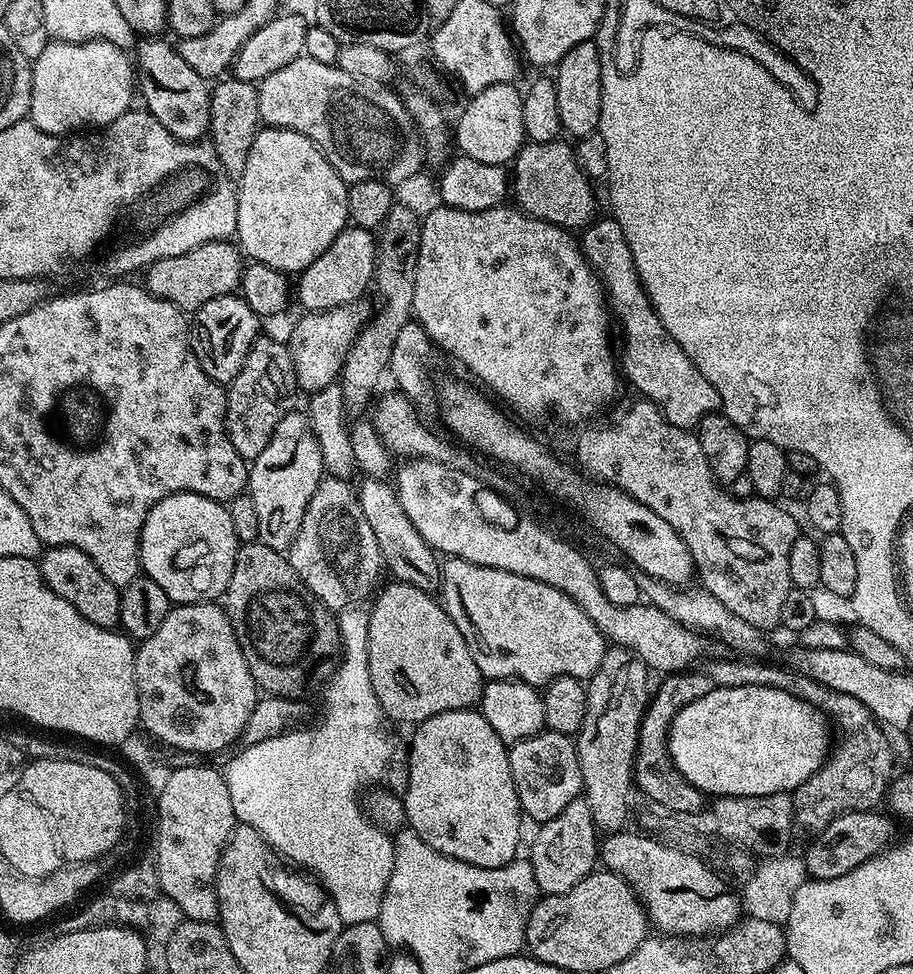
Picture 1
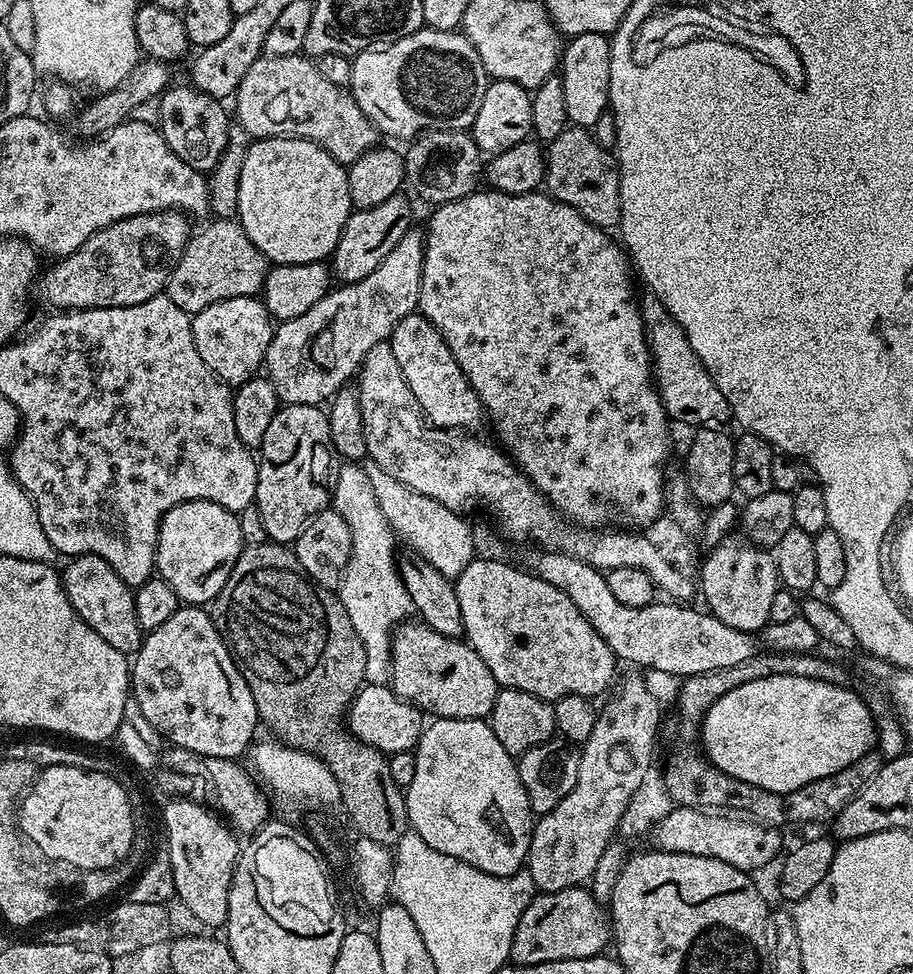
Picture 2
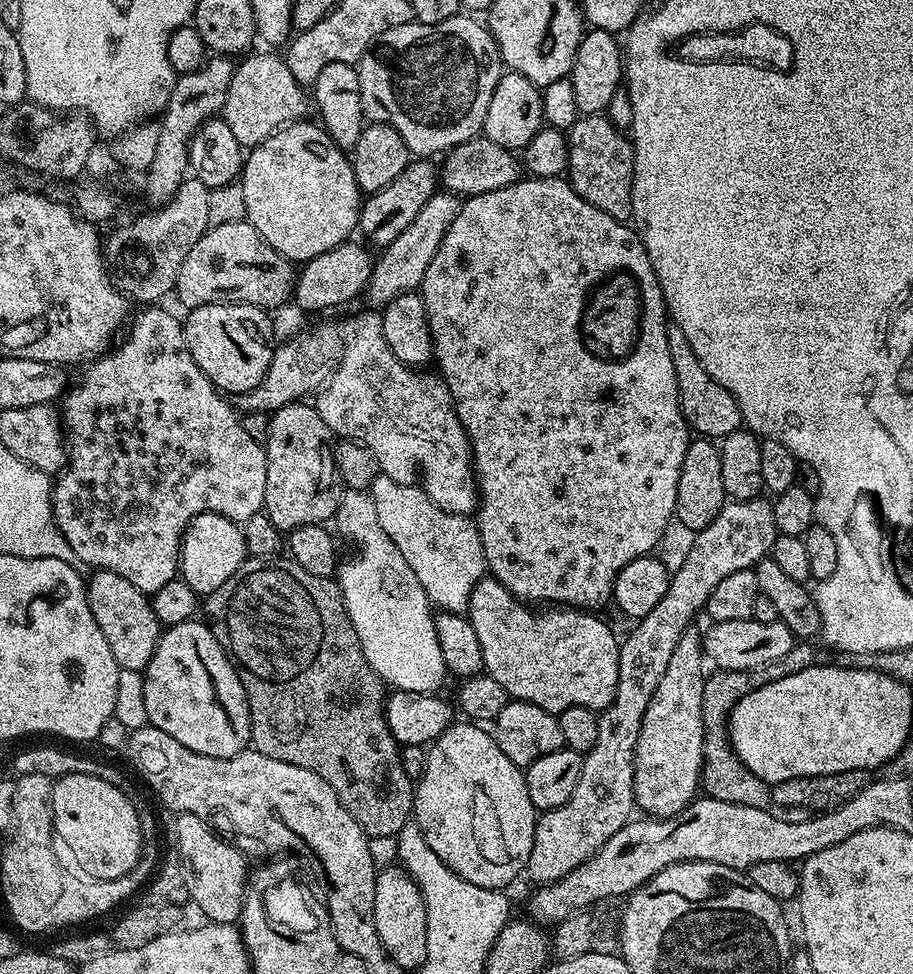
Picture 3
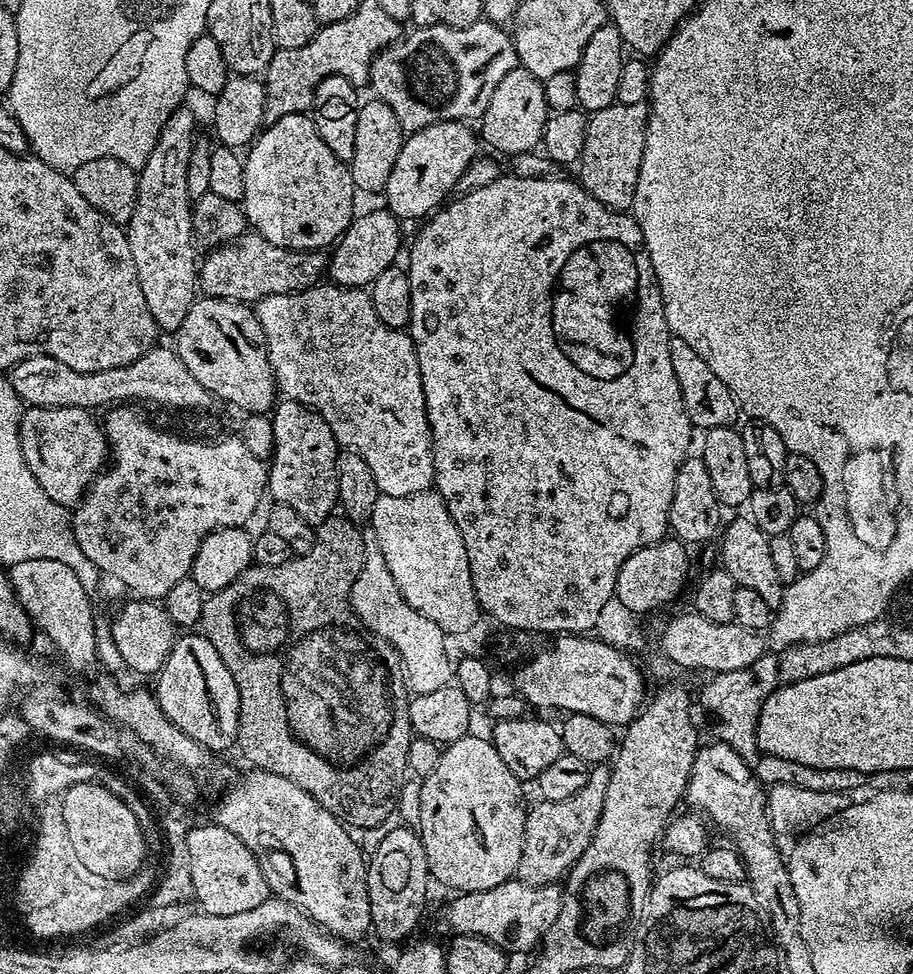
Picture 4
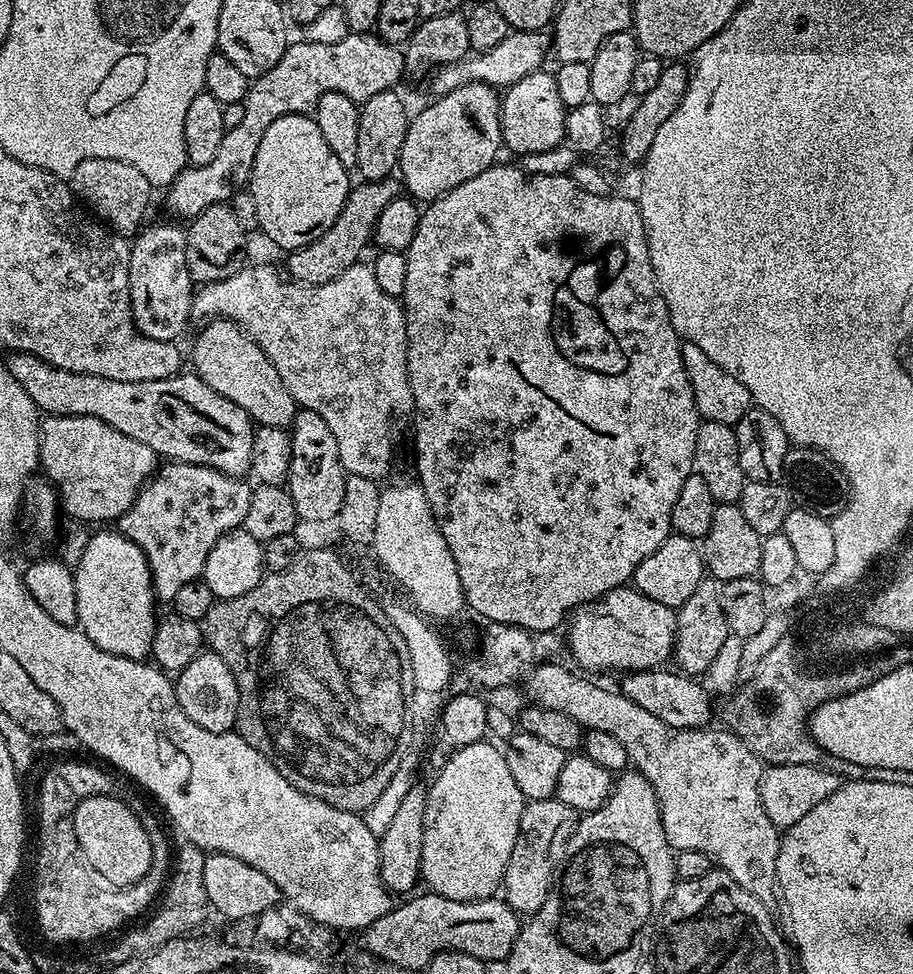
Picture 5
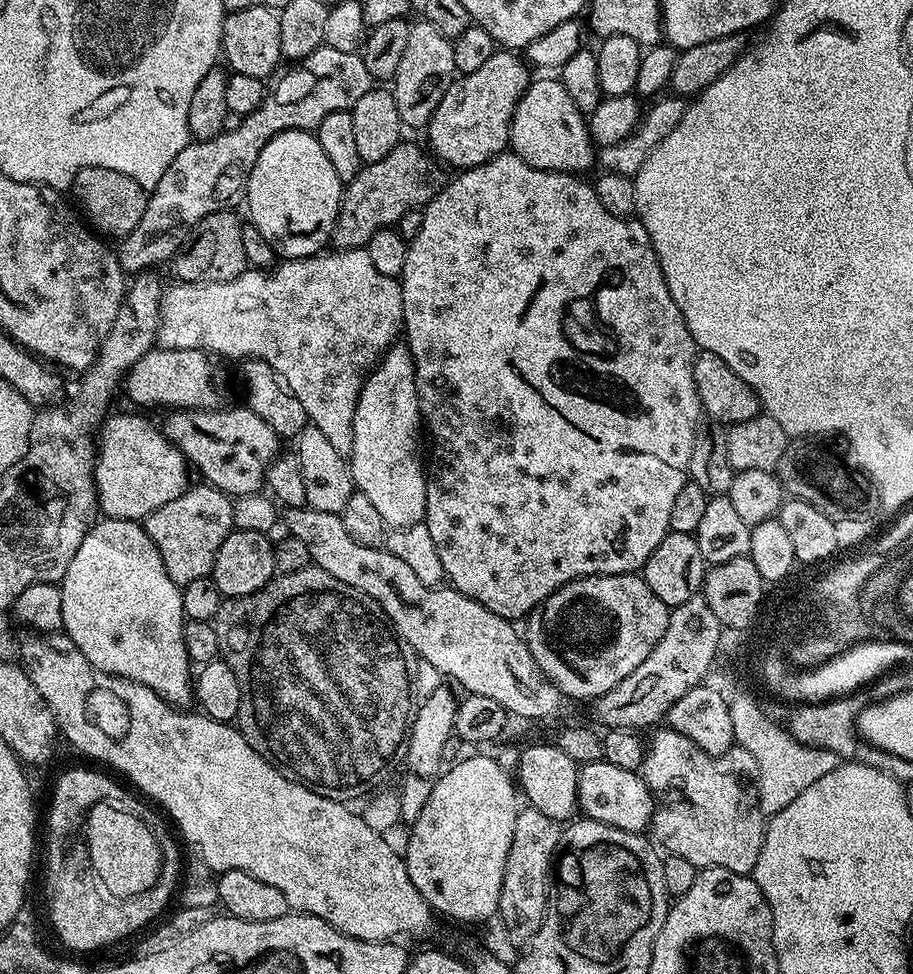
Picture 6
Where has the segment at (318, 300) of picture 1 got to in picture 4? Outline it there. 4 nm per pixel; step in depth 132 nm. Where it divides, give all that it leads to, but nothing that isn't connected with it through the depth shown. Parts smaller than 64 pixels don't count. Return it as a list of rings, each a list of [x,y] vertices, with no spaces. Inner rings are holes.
[[[443,120],[411,133],[398,151],[397,162],[383,190],[383,199],[388,199],[386,208],[401,222],[435,213],[456,192],[456,183],[466,174],[466,166],[477,159],[476,140],[478,144],[473,125],[463,120]]]

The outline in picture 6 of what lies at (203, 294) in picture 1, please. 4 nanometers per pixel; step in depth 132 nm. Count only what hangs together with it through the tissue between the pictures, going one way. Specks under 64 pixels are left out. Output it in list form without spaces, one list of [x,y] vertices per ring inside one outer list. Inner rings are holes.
[[[399,142],[381,161],[364,164],[360,173],[347,181],[340,198],[340,213],[332,227],[333,249],[363,248],[379,228],[399,225],[407,211],[423,209],[442,187],[441,165],[423,147]]]

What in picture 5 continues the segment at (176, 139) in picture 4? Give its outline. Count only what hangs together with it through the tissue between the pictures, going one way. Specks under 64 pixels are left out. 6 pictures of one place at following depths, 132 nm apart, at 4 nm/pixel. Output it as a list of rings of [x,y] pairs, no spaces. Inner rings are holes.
[[[150,224],[135,233],[128,250],[132,321],[141,336],[172,342],[193,319],[194,281],[186,266],[186,232],[176,224]]]

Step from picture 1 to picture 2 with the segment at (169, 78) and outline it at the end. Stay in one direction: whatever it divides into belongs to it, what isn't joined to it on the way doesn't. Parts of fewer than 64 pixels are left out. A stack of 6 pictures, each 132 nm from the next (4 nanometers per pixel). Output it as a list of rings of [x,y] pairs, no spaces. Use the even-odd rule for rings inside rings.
[[[191,86],[185,88],[169,87],[159,97],[160,120],[158,127],[164,136],[166,146],[186,162],[194,170],[209,173],[222,158],[222,150],[226,150],[228,129],[230,127],[230,112],[223,108],[221,101],[215,96],[200,92]]]

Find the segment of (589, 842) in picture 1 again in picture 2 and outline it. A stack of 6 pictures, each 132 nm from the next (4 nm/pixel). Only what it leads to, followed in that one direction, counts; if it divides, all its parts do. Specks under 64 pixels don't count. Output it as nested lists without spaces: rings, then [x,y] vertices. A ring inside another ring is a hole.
[[[628,676],[620,684],[616,693],[611,693],[612,701],[599,709],[594,730],[590,738],[579,749],[578,782],[554,810],[543,813],[535,821],[532,841],[528,847],[526,871],[532,875],[533,885],[540,892],[557,892],[574,888],[588,882],[595,872],[595,866],[606,850],[607,844],[617,835],[623,812],[627,810],[634,790],[641,785],[646,770],[653,767],[652,751],[656,748],[656,727],[660,724],[660,704],[648,684],[640,676]]]

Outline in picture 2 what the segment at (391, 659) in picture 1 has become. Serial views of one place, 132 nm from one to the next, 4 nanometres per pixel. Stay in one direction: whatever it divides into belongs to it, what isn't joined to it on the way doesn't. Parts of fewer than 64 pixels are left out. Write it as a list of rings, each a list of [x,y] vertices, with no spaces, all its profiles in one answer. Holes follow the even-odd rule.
[[[405,622],[392,633],[392,670],[390,687],[397,696],[416,705],[421,712],[431,714],[442,720],[483,720],[491,717],[494,710],[494,698],[500,693],[490,666],[478,658],[471,644],[460,638],[438,634],[429,624],[423,622]]]

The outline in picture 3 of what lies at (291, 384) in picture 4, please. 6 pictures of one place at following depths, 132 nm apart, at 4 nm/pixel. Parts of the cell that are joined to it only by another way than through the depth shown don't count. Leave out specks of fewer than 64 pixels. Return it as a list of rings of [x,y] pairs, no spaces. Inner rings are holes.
[[[368,310],[372,312],[360,312],[357,316],[352,316],[345,322],[341,328],[338,328],[338,363],[335,372],[331,373],[330,386],[332,384],[332,392],[321,391],[315,397],[314,407],[316,413],[322,418],[322,422],[326,422],[326,426],[332,431],[333,437],[343,438],[346,440],[354,440],[357,444],[365,444],[370,450],[370,454],[374,454],[377,469],[381,473],[388,475],[396,483],[402,483],[410,487],[418,487],[423,490],[429,497],[446,512],[452,512],[454,515],[467,517],[469,513],[477,507],[478,489],[476,487],[476,478],[472,466],[472,447],[468,445],[468,435],[462,426],[462,422],[458,418],[455,407],[452,403],[452,395],[449,394],[447,386],[439,375],[419,376],[415,367],[403,364],[398,358],[394,358],[394,350],[390,350],[390,346],[386,346],[386,338],[382,334],[382,318],[380,312],[376,310]]]

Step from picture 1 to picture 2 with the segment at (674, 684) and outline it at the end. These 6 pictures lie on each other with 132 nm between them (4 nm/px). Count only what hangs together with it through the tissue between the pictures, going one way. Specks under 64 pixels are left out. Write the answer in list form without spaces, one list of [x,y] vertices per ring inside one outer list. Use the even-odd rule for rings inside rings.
[[[755,652],[750,658],[738,662],[737,665],[718,667],[716,670],[703,671],[702,674],[685,677],[686,708],[680,724],[680,731],[677,732],[677,737],[672,740],[670,752],[680,752],[680,748],[688,748],[688,744],[699,741],[700,725],[710,706],[723,694],[728,694],[730,690],[745,685],[746,682],[756,681],[760,677],[794,676],[810,677],[844,687],[853,685],[851,674],[840,663],[820,655],[817,653]]]

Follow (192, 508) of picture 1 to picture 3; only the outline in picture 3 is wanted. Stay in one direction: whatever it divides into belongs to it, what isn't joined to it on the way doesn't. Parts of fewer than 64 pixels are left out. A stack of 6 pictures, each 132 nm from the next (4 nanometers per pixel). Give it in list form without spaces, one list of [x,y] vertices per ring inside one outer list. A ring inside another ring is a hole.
[[[217,512],[198,514],[184,531],[184,539],[180,544],[179,575],[197,594],[207,598],[244,565],[247,556],[244,529],[237,521]]]

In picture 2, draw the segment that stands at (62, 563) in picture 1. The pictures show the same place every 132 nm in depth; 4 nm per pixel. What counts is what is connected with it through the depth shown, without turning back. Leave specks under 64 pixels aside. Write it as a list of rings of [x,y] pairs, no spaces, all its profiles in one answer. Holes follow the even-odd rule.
[[[94,554],[85,556],[73,556],[67,561],[68,564],[62,568],[62,579],[64,589],[70,598],[70,606],[114,650],[125,654],[134,654],[140,649],[141,642],[144,641],[145,633],[140,631],[138,626],[138,614],[134,614],[134,590],[106,562],[106,558],[98,558]]]

